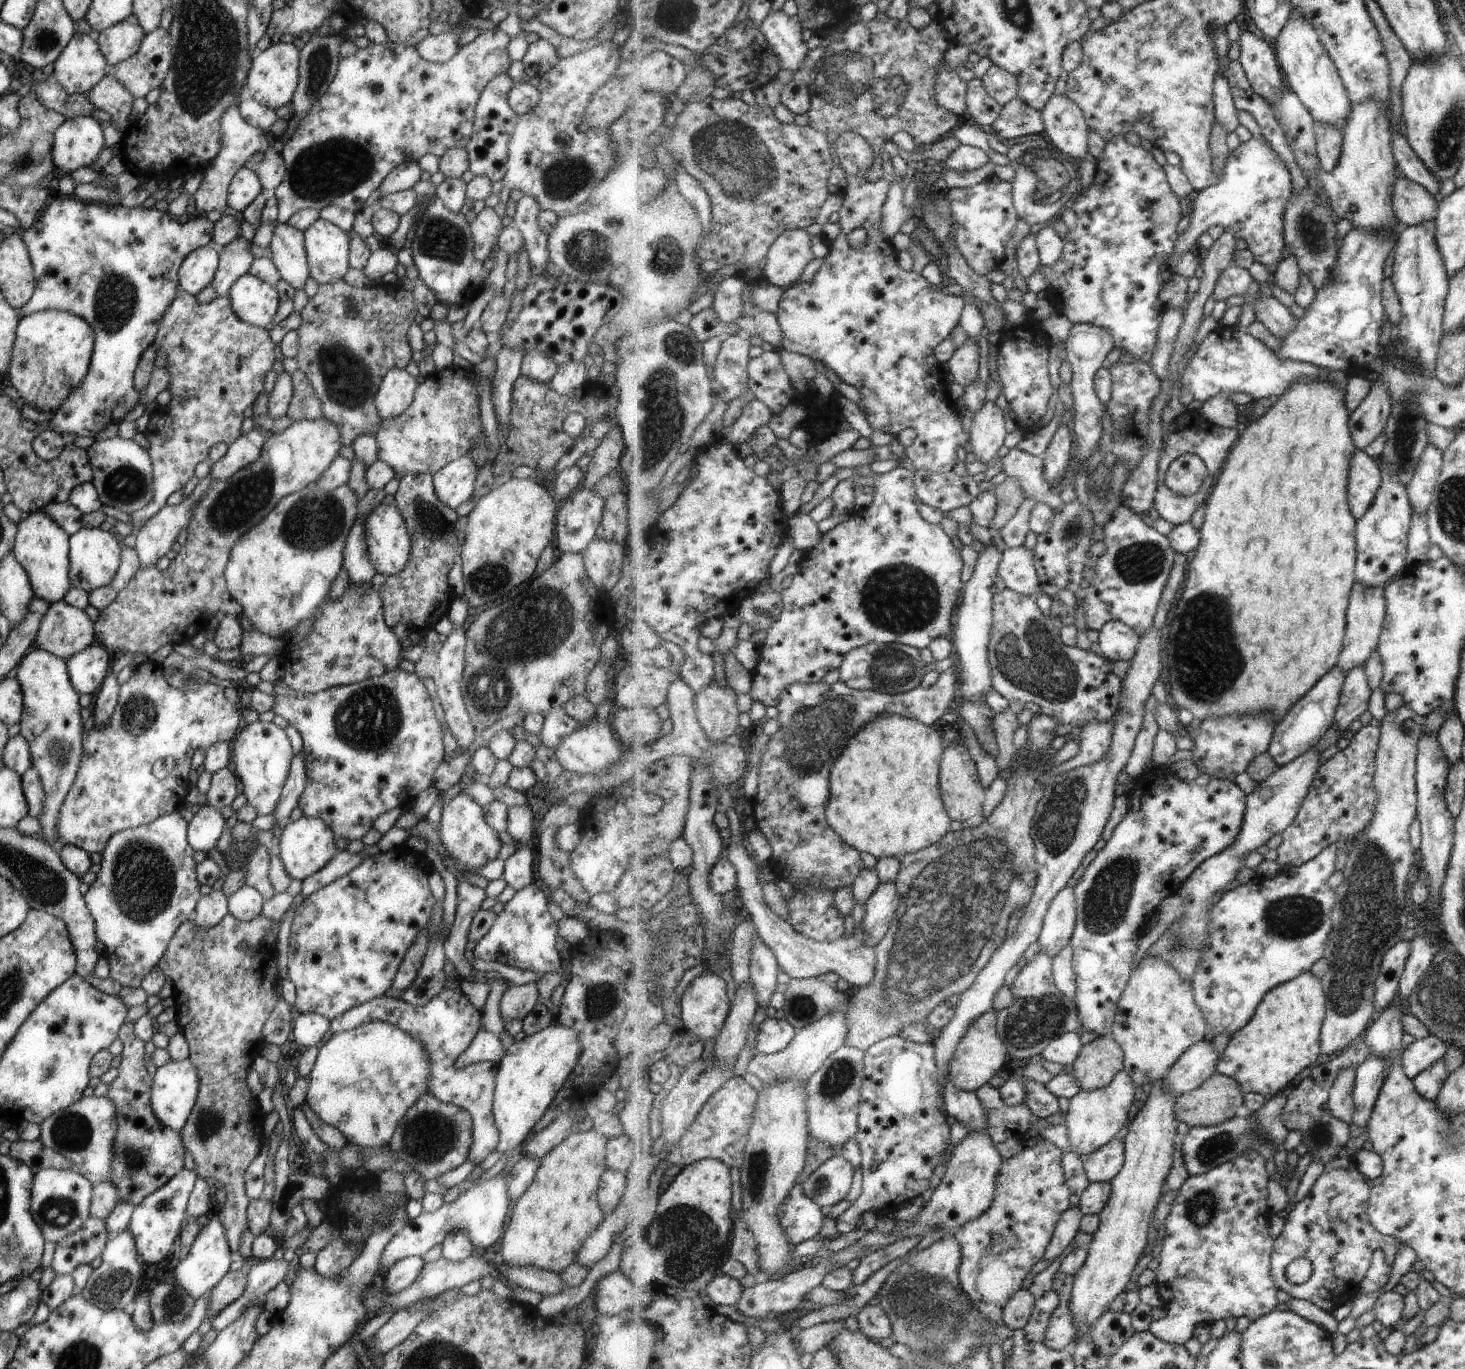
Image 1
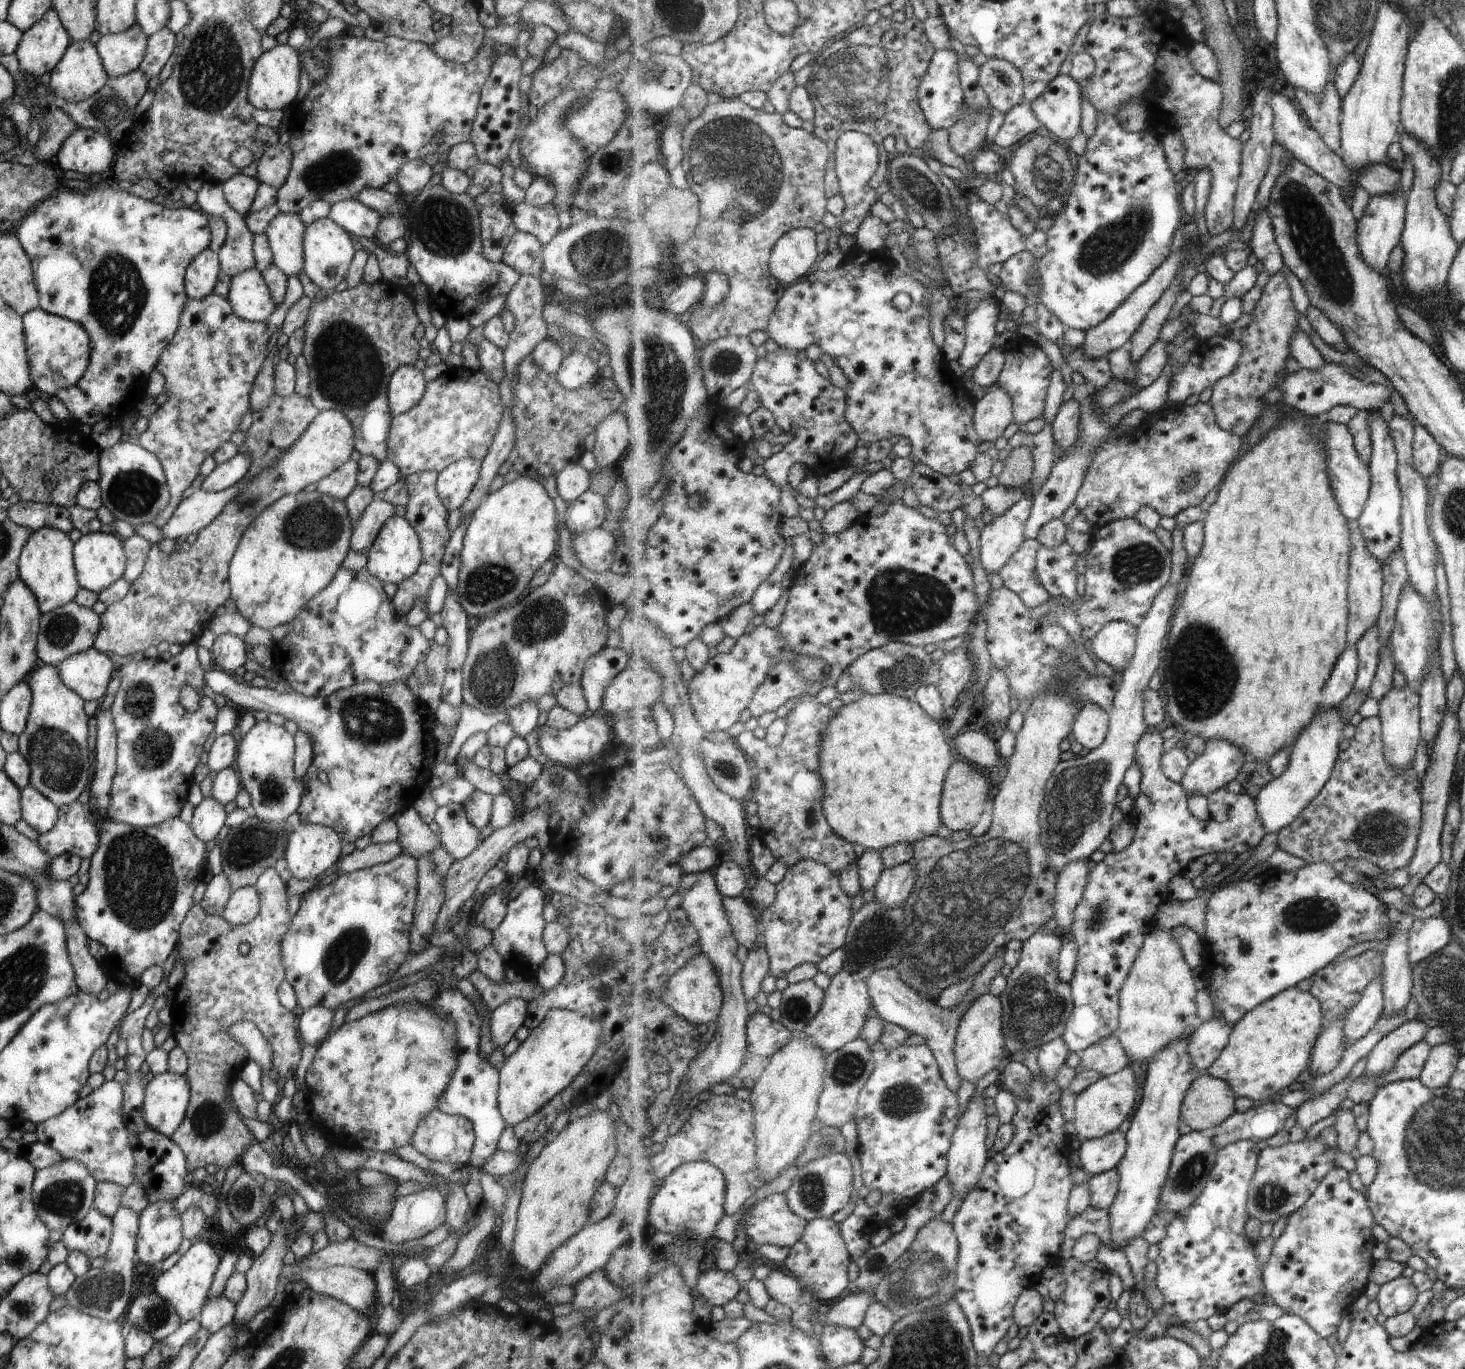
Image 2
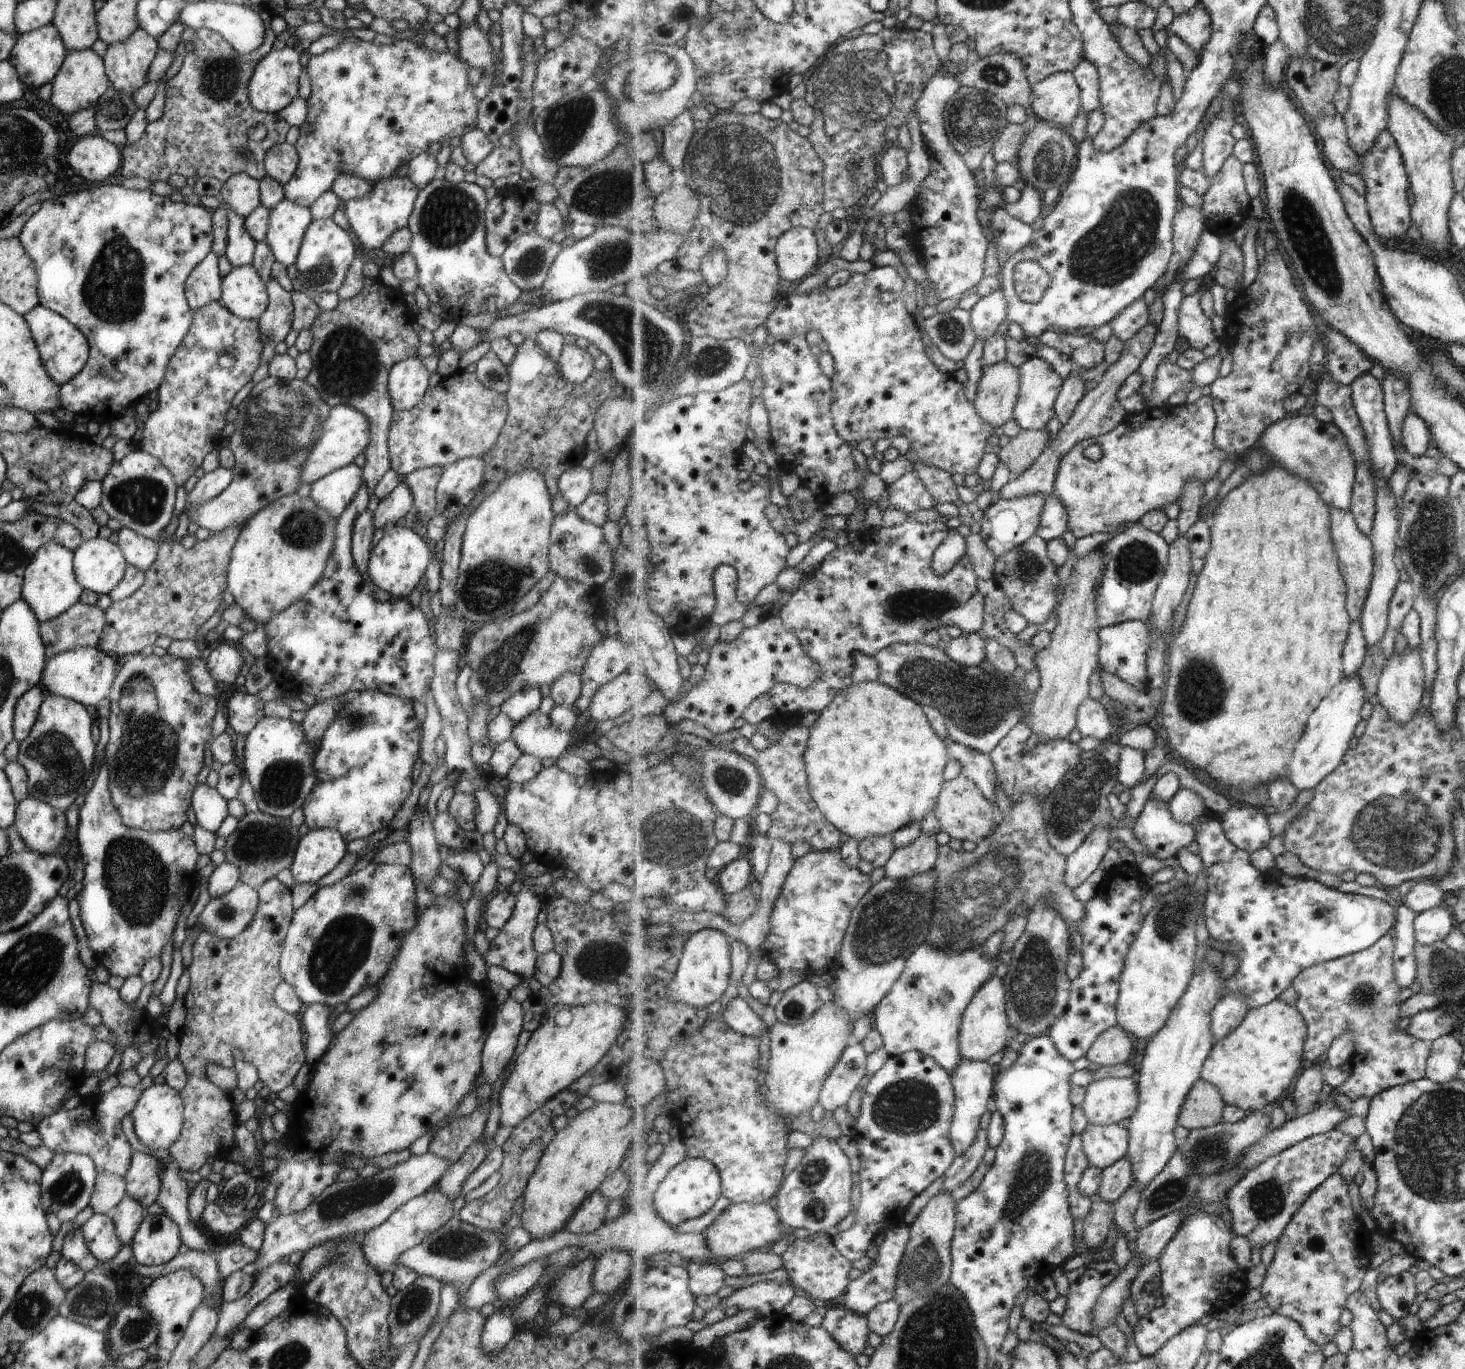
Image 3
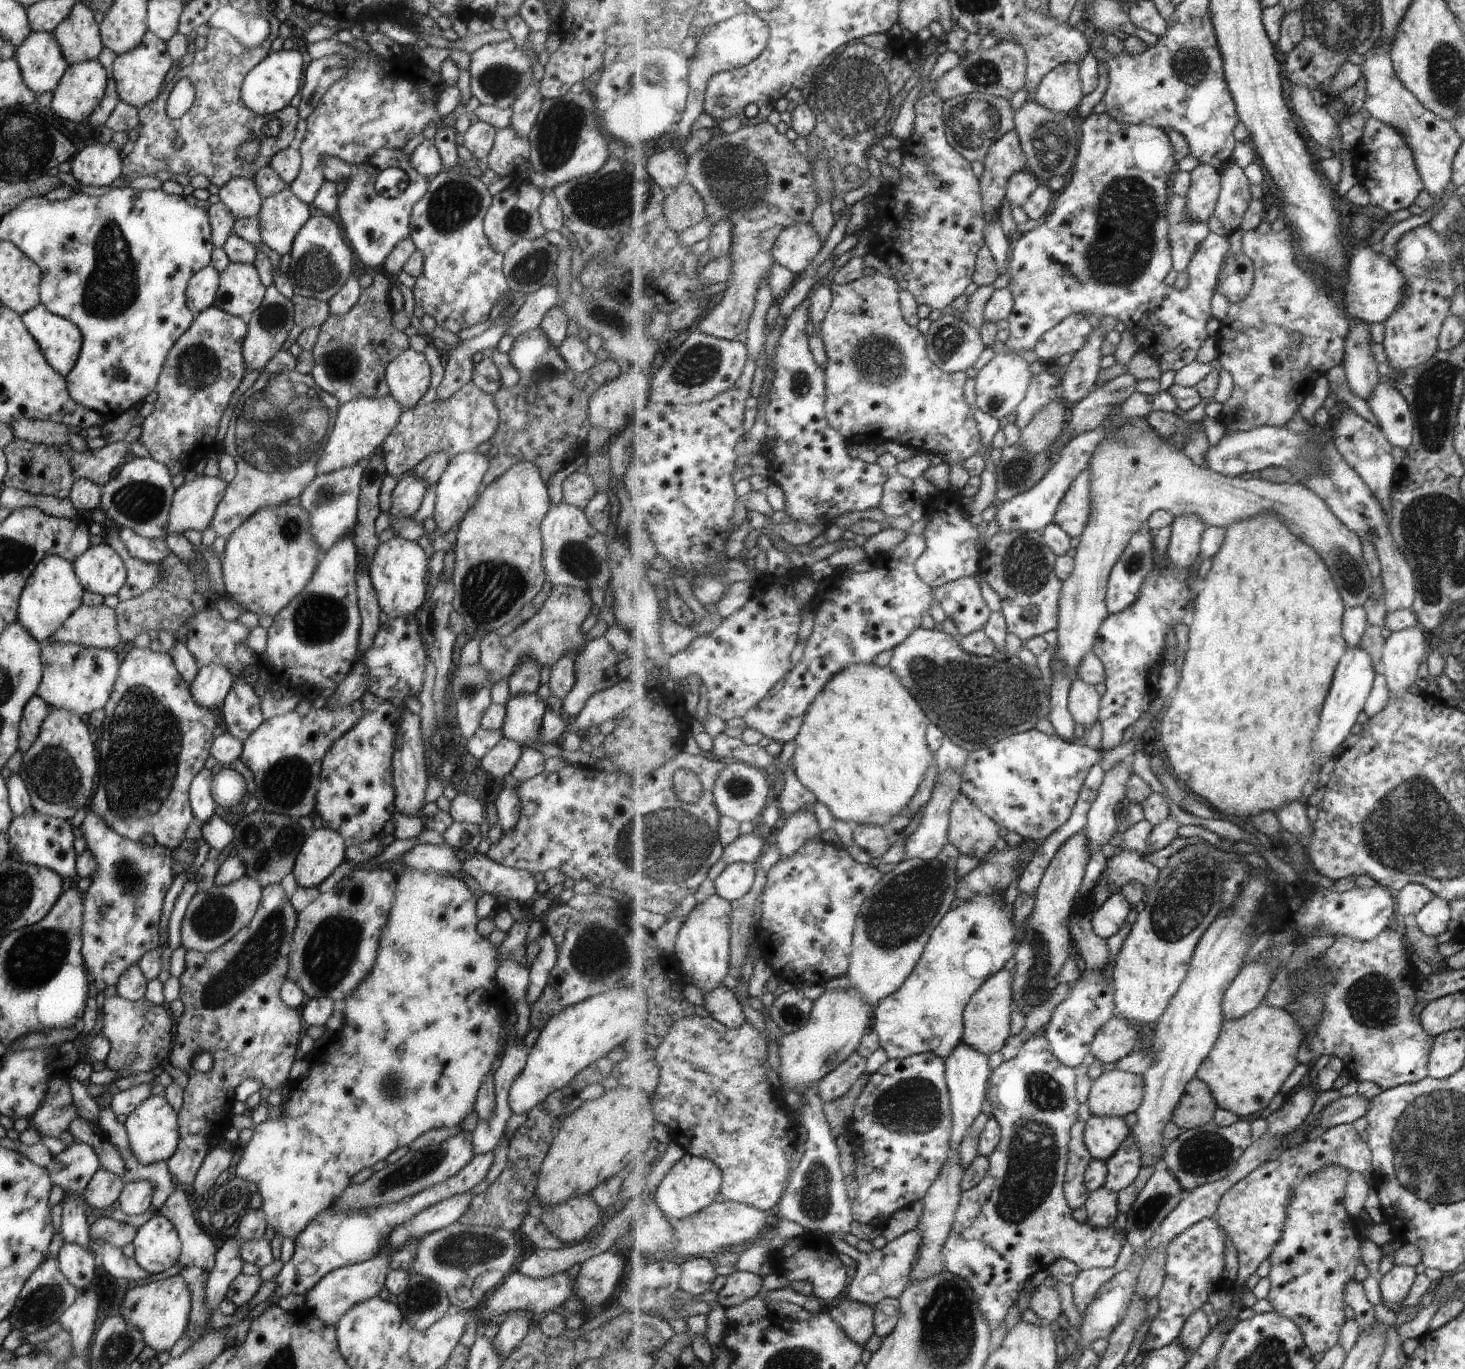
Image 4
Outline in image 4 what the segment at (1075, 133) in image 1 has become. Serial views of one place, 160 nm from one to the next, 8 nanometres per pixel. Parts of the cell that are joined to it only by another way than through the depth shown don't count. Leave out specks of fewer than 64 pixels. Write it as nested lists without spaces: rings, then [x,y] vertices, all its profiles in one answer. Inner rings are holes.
[[[1063,63],[1043,78],[1032,97],[1052,111],[1073,114],[1085,95],[1080,79],[1080,65]]]

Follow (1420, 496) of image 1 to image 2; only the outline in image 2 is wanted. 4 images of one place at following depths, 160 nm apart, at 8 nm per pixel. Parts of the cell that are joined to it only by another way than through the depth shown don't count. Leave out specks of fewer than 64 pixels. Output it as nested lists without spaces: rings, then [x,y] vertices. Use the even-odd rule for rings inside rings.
[[[1423,425],[1414,427],[1414,459],[1417,470],[1421,472],[1425,481],[1432,484],[1434,477],[1430,472],[1434,470],[1435,463],[1442,457],[1440,446],[1433,437],[1423,428]]]

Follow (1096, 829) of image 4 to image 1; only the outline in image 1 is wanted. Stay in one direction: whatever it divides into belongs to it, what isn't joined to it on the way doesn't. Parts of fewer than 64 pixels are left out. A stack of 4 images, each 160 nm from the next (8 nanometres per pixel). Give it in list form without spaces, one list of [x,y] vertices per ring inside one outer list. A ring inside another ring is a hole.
[[[1076,885],[1067,886],[1057,894],[1049,905],[1044,918],[1039,948],[1049,956],[1057,956],[1062,948],[1070,944],[1077,920]]]

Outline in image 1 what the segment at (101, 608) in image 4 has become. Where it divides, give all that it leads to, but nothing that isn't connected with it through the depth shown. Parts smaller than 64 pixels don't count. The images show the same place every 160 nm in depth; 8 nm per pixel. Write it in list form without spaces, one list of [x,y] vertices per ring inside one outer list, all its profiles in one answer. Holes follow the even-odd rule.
[[[61,599],[43,613],[33,645],[65,660],[92,644],[93,623],[84,610]]]

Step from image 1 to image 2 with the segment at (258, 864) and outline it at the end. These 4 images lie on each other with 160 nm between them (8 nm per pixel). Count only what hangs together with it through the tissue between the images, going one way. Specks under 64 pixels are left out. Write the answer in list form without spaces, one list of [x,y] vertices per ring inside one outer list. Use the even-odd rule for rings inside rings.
[[[273,867],[266,868],[255,881],[254,887],[261,895],[258,915],[244,925],[229,925],[220,915],[208,915],[198,904],[192,904],[189,912],[181,921],[178,930],[178,949],[175,960],[183,960],[185,977],[173,990],[171,1015],[171,1035],[188,1058],[186,1079],[189,1083],[190,1097],[183,1120],[173,1131],[170,1139],[181,1149],[189,1173],[206,1164],[215,1164],[218,1168],[239,1164],[243,1149],[251,1142],[253,1135],[236,1110],[230,1098],[230,1086],[236,1072],[248,1059],[246,1048],[234,1041],[227,1029],[229,1025],[242,1020],[253,1022],[261,1031],[265,1042],[272,1050],[271,1065],[275,1067],[279,1077],[293,1078],[291,1066],[296,1066],[301,1058],[302,1044],[296,1031],[296,1012],[281,1006],[277,996],[277,987],[284,979],[284,968],[280,956],[280,942],[287,930],[290,918],[287,911],[288,897],[285,895],[286,883],[275,872]]]

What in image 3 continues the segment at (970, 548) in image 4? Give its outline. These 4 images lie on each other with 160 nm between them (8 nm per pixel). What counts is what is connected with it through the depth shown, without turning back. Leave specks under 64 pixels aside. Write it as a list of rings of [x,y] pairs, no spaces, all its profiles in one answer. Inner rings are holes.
[[[950,529],[949,535],[943,544],[935,551],[933,568],[939,577],[947,575],[959,564],[963,557],[968,555],[966,535],[959,529]]]

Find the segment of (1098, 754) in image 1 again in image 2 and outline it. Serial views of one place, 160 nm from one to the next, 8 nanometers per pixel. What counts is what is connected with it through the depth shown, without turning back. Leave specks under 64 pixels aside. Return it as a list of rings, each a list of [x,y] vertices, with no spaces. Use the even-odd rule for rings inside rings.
[[[1097,704],[1079,710],[1072,734],[1086,749],[1097,750],[1105,742],[1110,727],[1109,713]]]

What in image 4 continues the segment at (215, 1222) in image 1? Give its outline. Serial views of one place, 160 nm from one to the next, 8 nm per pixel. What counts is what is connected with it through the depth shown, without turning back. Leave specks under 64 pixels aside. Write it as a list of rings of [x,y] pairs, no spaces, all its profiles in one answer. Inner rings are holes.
[[[178,1274],[127,1289],[118,1308],[119,1316],[128,1325],[138,1329],[144,1343],[156,1353],[169,1351],[171,1346],[177,1342],[186,1329],[189,1309],[190,1292],[185,1281]]]

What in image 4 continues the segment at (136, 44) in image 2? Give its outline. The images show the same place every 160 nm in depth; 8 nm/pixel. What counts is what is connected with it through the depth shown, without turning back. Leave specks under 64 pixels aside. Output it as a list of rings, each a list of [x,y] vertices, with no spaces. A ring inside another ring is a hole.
[[[151,31],[145,32],[140,43],[123,54],[116,55],[111,65],[110,76],[118,94],[118,100],[140,108],[157,98],[165,73],[172,65],[171,57],[166,51],[166,41],[157,38]]]

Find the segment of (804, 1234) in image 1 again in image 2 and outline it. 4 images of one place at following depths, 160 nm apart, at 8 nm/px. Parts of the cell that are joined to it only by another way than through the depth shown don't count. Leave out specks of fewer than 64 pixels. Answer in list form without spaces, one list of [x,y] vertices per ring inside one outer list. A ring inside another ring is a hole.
[[[775,1193],[749,1209],[744,1223],[737,1228],[743,1228],[749,1248],[753,1245],[791,1247],[803,1238],[808,1223],[790,1207],[786,1193]]]

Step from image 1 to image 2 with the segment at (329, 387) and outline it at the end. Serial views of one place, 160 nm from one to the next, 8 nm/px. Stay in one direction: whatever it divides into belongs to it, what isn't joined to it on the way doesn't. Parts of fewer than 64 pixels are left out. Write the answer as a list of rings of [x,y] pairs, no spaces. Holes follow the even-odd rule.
[[[362,280],[353,288],[327,292],[324,298],[313,297],[302,326],[302,355],[310,376],[310,401],[318,411],[331,409],[343,413],[354,430],[354,449],[361,455],[371,455],[379,463],[386,458],[387,433],[392,417],[386,397],[389,377],[398,366],[413,366],[418,359],[420,347],[413,337],[413,329],[419,320],[413,309],[414,301],[399,284],[394,286],[383,280],[374,283]]]

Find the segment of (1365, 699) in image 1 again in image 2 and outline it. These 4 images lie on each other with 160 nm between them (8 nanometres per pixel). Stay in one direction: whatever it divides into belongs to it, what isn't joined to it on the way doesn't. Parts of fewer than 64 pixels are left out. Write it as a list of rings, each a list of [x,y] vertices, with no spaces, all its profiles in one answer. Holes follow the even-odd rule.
[[[1378,624],[1367,631],[1366,634],[1362,636],[1362,639],[1355,645],[1360,658],[1360,667],[1358,670],[1355,691],[1359,691],[1369,697],[1375,675],[1378,671],[1381,651]]]

